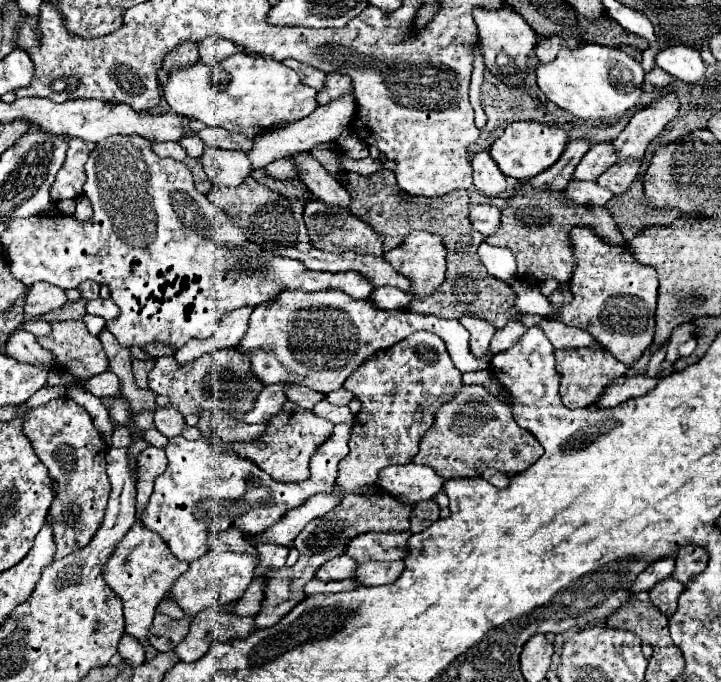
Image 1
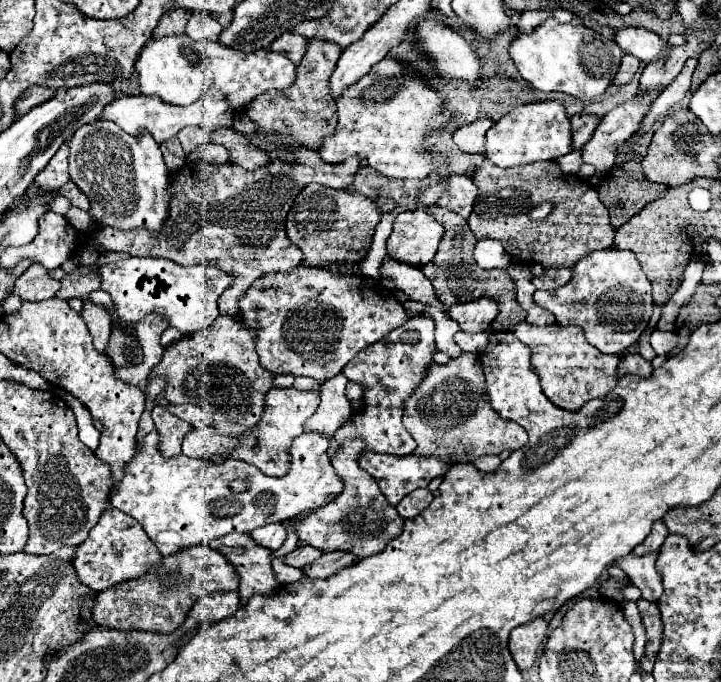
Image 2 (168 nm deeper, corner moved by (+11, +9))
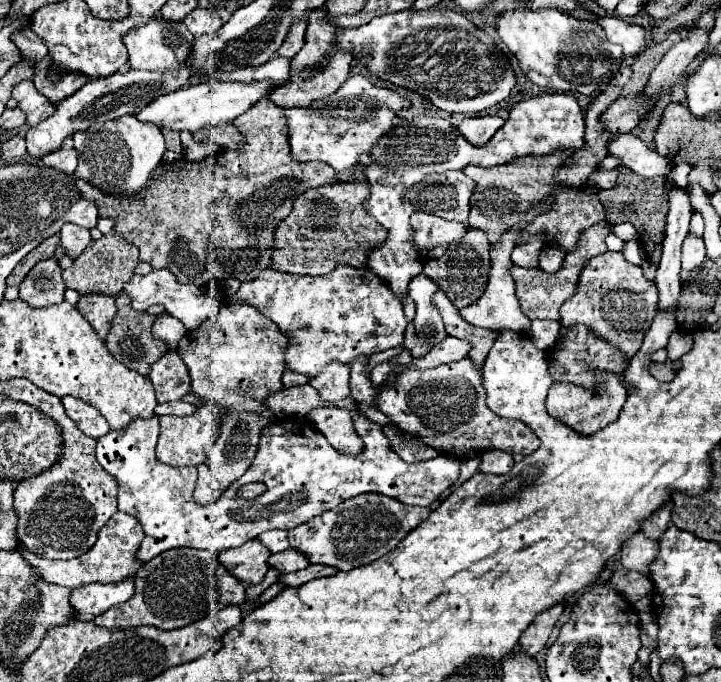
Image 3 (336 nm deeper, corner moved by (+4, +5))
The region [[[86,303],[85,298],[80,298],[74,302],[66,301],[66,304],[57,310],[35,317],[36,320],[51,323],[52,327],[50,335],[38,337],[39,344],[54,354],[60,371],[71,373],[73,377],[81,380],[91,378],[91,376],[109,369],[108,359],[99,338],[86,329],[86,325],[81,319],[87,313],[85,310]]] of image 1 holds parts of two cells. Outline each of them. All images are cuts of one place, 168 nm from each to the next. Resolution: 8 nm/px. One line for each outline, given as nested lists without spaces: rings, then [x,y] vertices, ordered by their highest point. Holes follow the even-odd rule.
[[[80,298],[78,301],[69,302],[66,301],[64,306],[61,306],[53,312],[48,312],[47,314],[41,314],[40,317],[35,317],[36,320],[43,320],[45,322],[64,322],[68,320],[80,320],[84,318],[87,313],[85,310],[87,300],[85,298]]]
[[[68,320],[51,322],[52,332],[46,337],[38,337],[39,344],[54,354],[60,371],[71,373],[77,379],[87,379],[109,369],[104,347],[98,337],[86,329],[84,321]]]

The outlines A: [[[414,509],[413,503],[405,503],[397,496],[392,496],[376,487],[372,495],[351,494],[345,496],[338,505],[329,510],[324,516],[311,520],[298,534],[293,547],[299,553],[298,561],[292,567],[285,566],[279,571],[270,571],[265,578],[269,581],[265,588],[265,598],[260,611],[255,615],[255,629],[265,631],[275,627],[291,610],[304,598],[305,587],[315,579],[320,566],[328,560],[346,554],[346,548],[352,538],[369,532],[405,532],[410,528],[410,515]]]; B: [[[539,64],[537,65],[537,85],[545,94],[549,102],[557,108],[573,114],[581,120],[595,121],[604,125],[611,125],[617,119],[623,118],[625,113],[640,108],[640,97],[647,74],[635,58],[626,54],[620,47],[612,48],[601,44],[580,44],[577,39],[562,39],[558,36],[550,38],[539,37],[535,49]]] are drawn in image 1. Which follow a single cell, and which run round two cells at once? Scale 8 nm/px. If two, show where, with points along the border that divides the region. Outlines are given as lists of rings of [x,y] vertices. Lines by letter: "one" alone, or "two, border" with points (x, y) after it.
A: one
B: two, border (580, 44), (576, 49), (562, 49), (553, 60), (547, 63), (540, 63)

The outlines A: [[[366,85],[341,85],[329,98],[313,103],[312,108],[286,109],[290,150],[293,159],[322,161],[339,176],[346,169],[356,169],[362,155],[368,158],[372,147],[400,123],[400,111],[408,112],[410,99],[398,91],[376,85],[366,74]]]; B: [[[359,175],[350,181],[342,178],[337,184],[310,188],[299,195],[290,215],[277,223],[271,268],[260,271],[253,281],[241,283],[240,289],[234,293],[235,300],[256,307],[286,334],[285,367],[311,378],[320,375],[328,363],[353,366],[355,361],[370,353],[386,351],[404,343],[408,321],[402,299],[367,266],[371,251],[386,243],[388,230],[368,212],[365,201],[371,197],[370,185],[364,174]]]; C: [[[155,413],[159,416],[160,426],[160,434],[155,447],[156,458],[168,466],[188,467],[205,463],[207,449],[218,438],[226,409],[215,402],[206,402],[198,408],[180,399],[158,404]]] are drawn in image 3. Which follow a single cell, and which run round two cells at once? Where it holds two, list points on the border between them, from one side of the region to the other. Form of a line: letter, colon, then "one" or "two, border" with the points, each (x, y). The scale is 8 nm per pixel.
A: one
B: two, border (367, 266), (355, 267), (343, 264), (324, 274), (316, 275), (285, 272), (271, 268)
C: two, border (198, 410), (185, 416), (172, 414), (159, 416)

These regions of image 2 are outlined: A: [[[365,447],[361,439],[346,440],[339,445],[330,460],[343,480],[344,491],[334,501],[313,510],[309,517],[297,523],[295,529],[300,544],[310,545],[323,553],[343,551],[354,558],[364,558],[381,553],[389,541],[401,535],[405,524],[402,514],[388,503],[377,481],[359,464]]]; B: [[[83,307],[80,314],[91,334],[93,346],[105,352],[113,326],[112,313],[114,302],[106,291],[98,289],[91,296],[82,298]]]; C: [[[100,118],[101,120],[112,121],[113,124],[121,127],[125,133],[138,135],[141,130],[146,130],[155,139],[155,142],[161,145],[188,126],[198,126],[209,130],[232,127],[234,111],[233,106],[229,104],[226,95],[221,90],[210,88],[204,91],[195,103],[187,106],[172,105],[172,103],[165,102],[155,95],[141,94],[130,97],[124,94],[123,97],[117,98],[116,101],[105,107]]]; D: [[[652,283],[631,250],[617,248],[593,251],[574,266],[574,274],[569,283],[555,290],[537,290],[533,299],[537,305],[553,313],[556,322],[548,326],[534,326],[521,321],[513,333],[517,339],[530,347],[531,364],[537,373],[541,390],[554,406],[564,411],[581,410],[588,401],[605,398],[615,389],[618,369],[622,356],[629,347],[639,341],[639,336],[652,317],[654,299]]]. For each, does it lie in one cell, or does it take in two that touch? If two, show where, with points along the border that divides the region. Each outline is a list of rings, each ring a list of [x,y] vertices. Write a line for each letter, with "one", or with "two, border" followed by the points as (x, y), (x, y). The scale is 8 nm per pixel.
A: one
B: two, border (91, 296), (95, 302), (102, 303), (111, 314)
C: one
D: two, border (556, 321), (562, 325), (578, 326), (584, 336), (598, 350), (621, 356)

